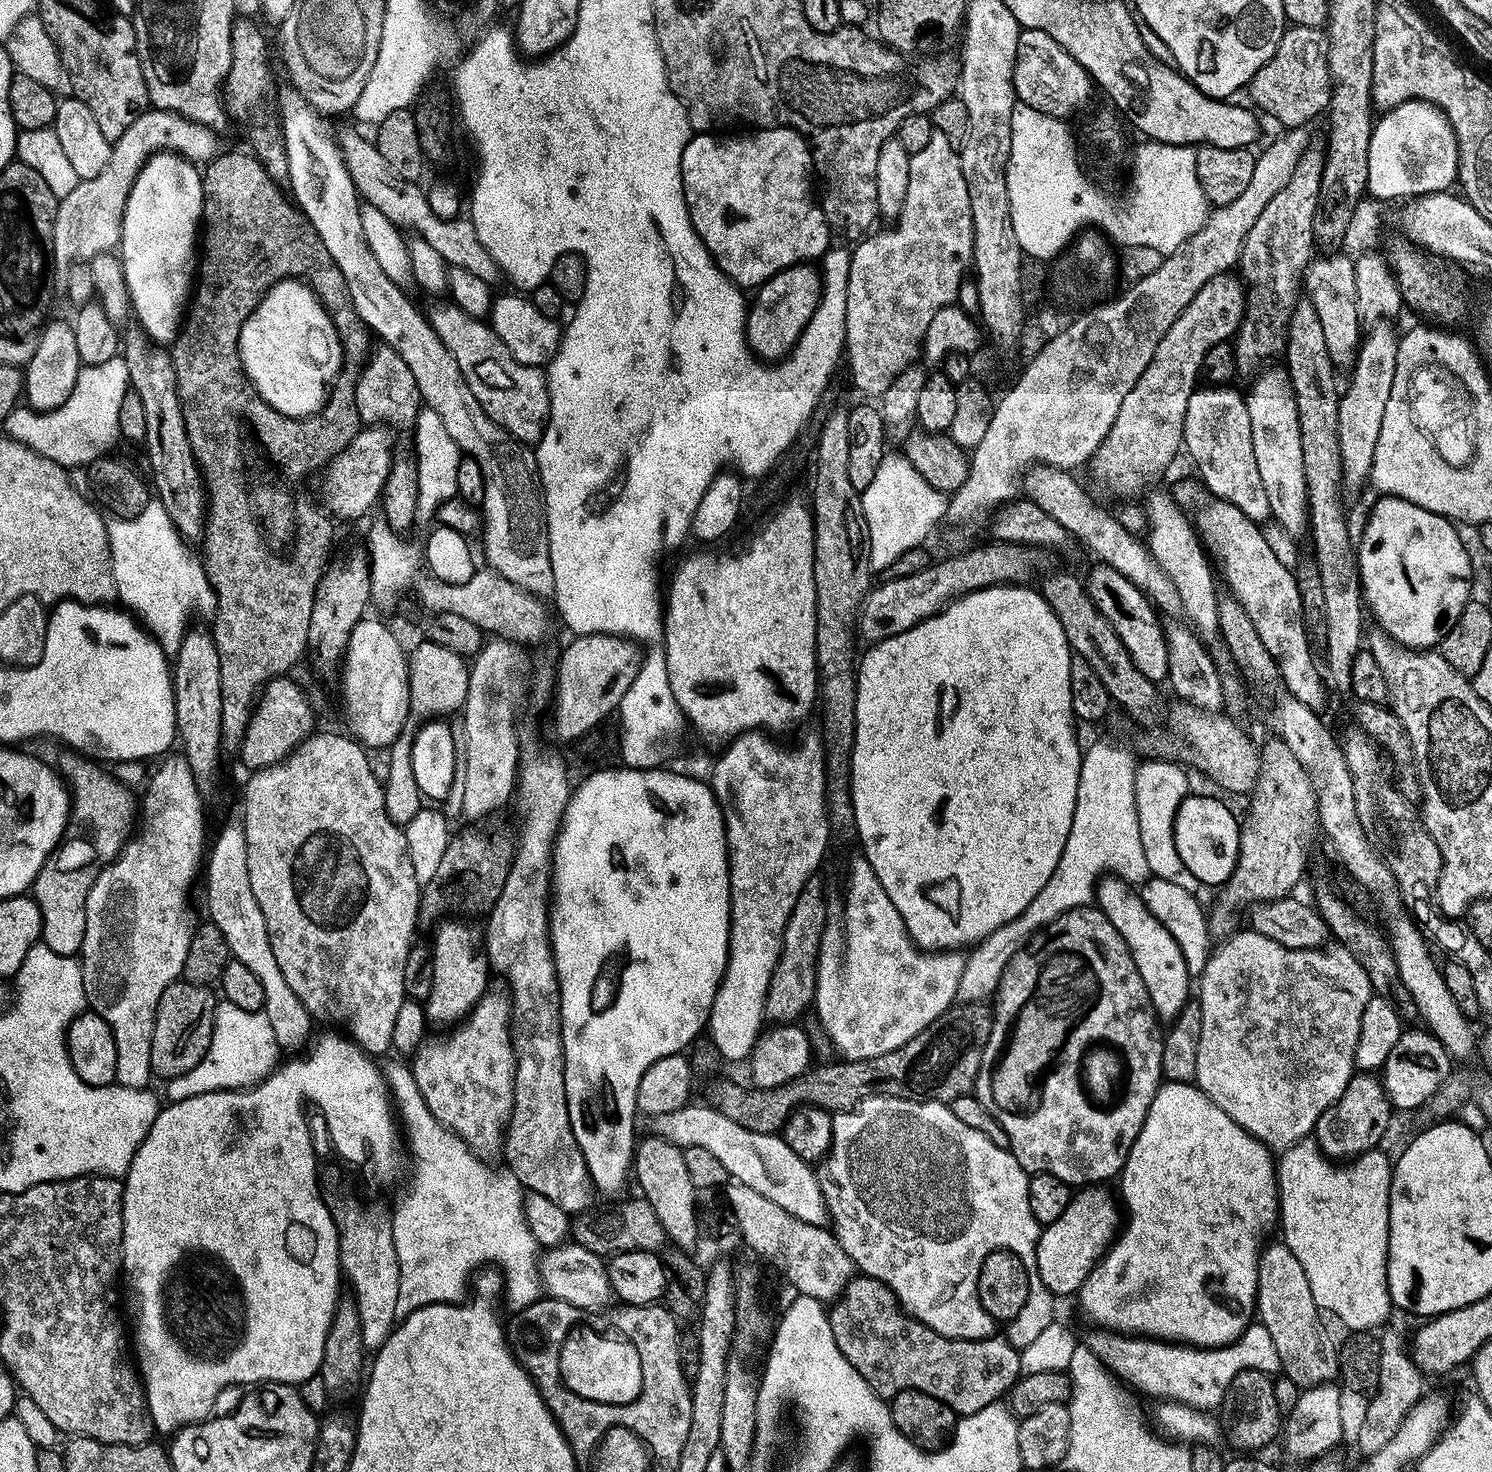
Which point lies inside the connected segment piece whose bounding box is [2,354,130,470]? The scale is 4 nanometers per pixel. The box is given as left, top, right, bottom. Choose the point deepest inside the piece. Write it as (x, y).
(74, 435)

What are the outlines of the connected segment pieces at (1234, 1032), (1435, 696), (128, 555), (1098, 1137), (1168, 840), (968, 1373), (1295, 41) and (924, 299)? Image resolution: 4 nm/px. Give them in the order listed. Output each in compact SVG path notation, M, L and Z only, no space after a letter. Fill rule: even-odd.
M1240 930L1228 939L1223 941L1224 944L1220 949L1218 947L1211 953L1205 963L1204 971L1198 976L1200 981L1200 993L1198 993L1198 999L1200 1002L1200 1013L1202 1014L1202 1034L1200 1035L1200 1042L1198 1044L1198 1066L1196 1067L1196 1087L1202 1089L1206 1095L1219 1106L1228 1117L1233 1120L1238 1126L1242 1126L1246 1131L1256 1137L1256 1139L1263 1141L1274 1150L1287 1150L1292 1145L1299 1142L1299 1140L1305 1139L1309 1135L1308 1132L1312 1127L1315 1129L1317 1125L1321 1123L1322 1117L1335 1105L1336 1099L1342 1094L1342 1090L1346 1090L1346 1086L1351 1082L1354 1073L1357 1071L1356 1067L1356 1047L1358 1046L1358 1030L1362 1026L1362 1010L1366 1010L1366 1002L1374 995L1373 988L1371 986L1370 978L1367 977L1366 970L1359 964L1352 956L1351 953L1345 950L1338 950L1338 952L1326 952L1327 950L1317 949L1288 949L1284 945L1280 945L1272 938L1264 937L1262 934L1253 930Z
M1379 634L1372 640L1370 651L1378 662L1382 674L1388 683L1390 693L1390 708L1395 713L1405 728L1406 734L1413 746L1413 754L1422 754L1422 718L1428 718L1432 708L1446 698L1462 698L1470 700L1475 690L1472 689L1472 682L1469 677L1458 674L1450 662L1441 656L1436 650L1413 650L1397 644L1391 636Z
M159 498L149 499L147 506L135 516L134 524L136 532L112 530L108 533L115 595L129 604L127 607L139 617L165 653L179 653L189 631L188 619L192 612L211 609L216 603L216 592L208 585L201 557L188 549L191 548L189 541L174 526Z
M1085 906L1075 908L1069 912L1063 912L1054 922L1044 925L1038 932L1032 933L1031 940L1022 950L1018 950L1018 954L1014 954L1014 958L1004 967L1004 973L1000 975L1000 985L997 986L994 993L994 1007L992 1008L992 1029L990 1030L990 1038L986 1042L986 1050L982 1054L982 1066L978 1070L978 1078L976 1079L976 1087L974 1095L982 1102L982 1106L986 1106L986 1110L990 1110L990 1114L994 1114L996 1121L1002 1126L1002 1130L1006 1130L1006 1134L1010 1138L1010 1151L1012 1157L1024 1167L1025 1172L1035 1174L1037 1172L1045 1172L1046 1174L1054 1174L1054 1178L1062 1178L1062 1182L1073 1186L1096 1186L1101 1182L1108 1182L1113 1178L1119 1177L1124 1171L1124 1164L1128 1161L1130 1150L1134 1146L1134 1142L1138 1138L1138 1134L1142 1130L1142 1126L1146 1122L1146 1114L1150 1110L1150 1106L1156 1097L1156 1091L1160 1089L1162 1083L1162 1050L1164 1049L1164 1036L1162 1035L1161 1021L1156 1015L1154 1006L1150 1002L1150 994L1146 990L1146 982L1142 982L1142 974L1138 974L1138 966L1134 966L1134 958L1132 952L1126 946L1126 942L1122 938L1122 934L1118 934L1118 930L1114 930L1114 922L1110 922L1110 918L1106 918L1106 914L1101 912L1099 907Z
M1145 759L1136 764L1134 798L1138 814L1138 834L1142 838L1142 854L1146 858L1149 873L1196 894L1201 891L1201 882L1194 878L1194 874L1190 874L1186 862L1182 862L1176 849L1176 815L1181 802L1190 795L1188 776L1179 766L1179 763L1164 759Z
M853 1275L840 1299L831 1305L828 1321L834 1334L834 1342L838 1342L838 1350L862 1374L862 1378L879 1396L891 1398L902 1390L913 1388L919 1392L938 1398L946 1406L955 1410L957 1417L978 1414L978 1410L986 1410L986 1406L1001 1401L1021 1379L1020 1356L1018 1349L1007 1339L989 1338L986 1340L952 1340L949 1336L930 1330L922 1322L909 1316L900 1306L896 1295L882 1282L873 1276Z
M1310 26L1285 27L1272 57L1260 67L1258 74L1246 85L1246 93L1261 113L1273 116L1285 129L1304 128L1328 107L1332 94L1330 72L1327 70L1327 35Z
M934 130L930 134L930 143L922 150L918 150L918 154L914 154L911 157L910 186L906 186L906 202L900 211L898 219L895 221L894 227L896 229L893 232L880 232L877 236L872 236L873 234L865 235L859 241L861 244L857 248L853 247L851 249L850 274L848 275L848 285L846 286L846 338L844 339L844 346L846 349L846 364L848 360L848 370L852 374L852 384L864 395L861 396L864 398L879 398L883 396L886 390L890 390L890 382L894 382L894 378L898 378L898 374L902 370L917 361L917 358L921 355L921 344L924 336L928 333L930 322L934 322L938 310L957 303L959 286L966 280L970 269L973 267L974 222L970 214L970 190L966 190L966 178L962 178L959 151L952 148L950 142L946 142L943 134Z

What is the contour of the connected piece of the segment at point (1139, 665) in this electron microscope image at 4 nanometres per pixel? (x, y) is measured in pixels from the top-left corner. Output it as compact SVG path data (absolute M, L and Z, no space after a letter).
M1107 566L1096 567L1100 568L1094 569L1089 576L1086 576L1086 587L1089 598L1094 602L1097 610L1106 618L1106 622L1110 622L1110 626L1114 630L1114 634L1118 634L1122 646L1126 646L1126 650L1130 654L1134 666L1138 670L1142 670L1142 674L1146 674L1148 680L1160 682L1161 679L1163 681L1168 675L1167 638L1164 636L1164 624L1162 620L1156 617L1157 609L1154 607L1153 601L1145 596L1139 588L1136 588L1134 582L1130 582L1125 576L1118 574L1118 570Z

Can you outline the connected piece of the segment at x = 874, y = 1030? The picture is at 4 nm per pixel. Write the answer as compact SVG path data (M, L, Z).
M857 858L852 861L848 872L842 919L829 919L820 939L814 1011L831 1040L831 1047L836 1047L844 1060L872 1060L878 1054L898 1050L898 1046L910 1042L947 1008L953 1007L965 957L956 950L940 950L929 954L917 947L908 934L908 927L904 925L904 915L890 901L882 882L878 882L867 860Z

